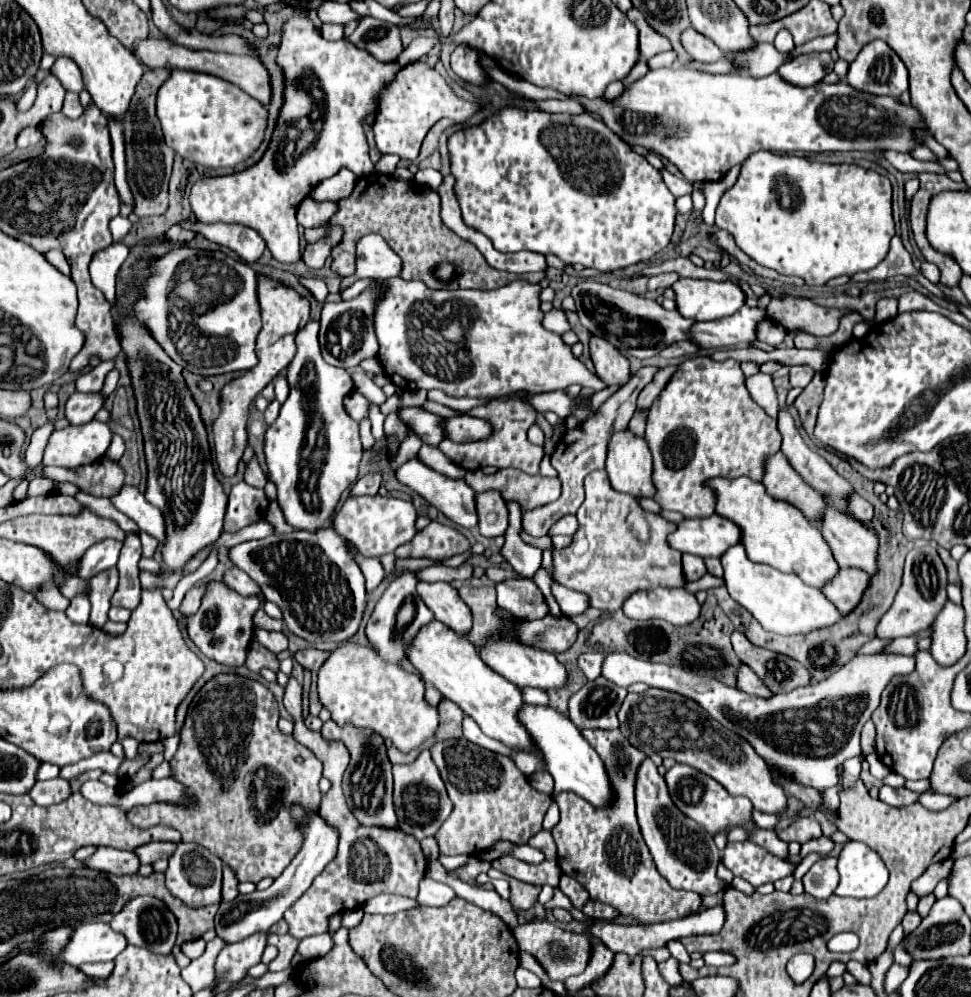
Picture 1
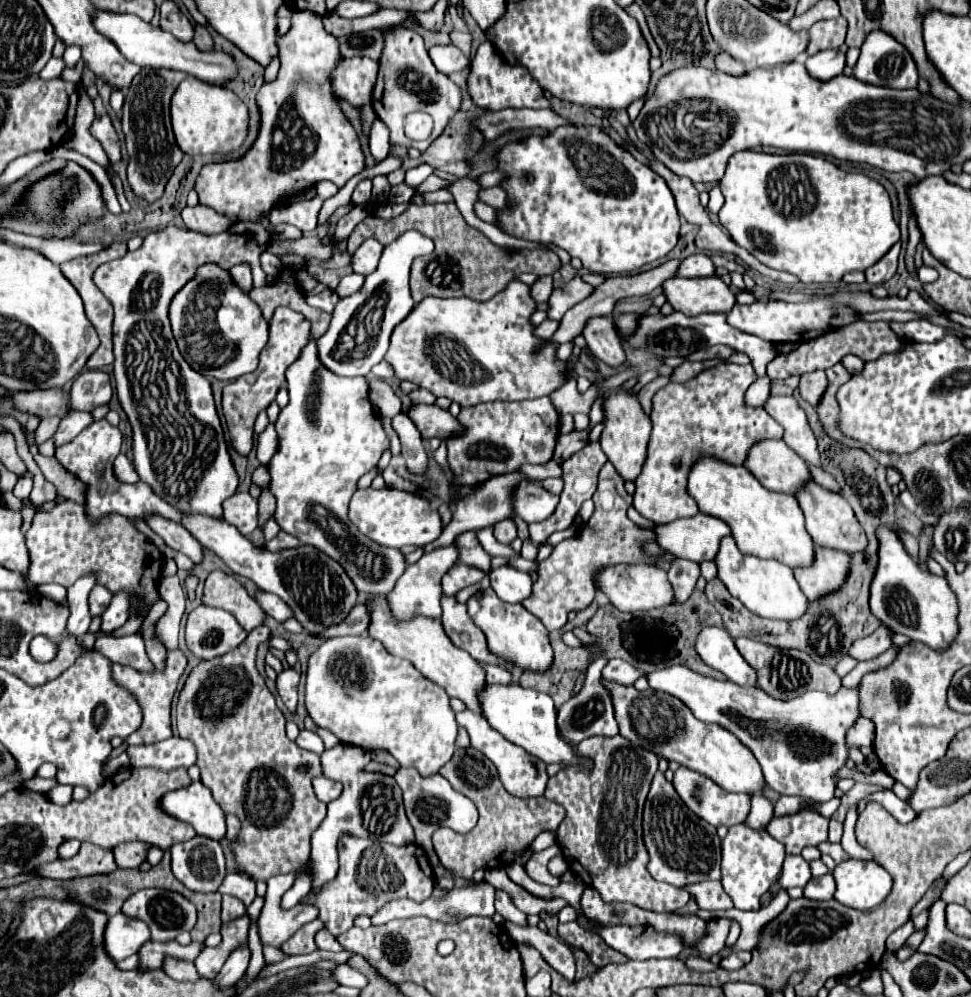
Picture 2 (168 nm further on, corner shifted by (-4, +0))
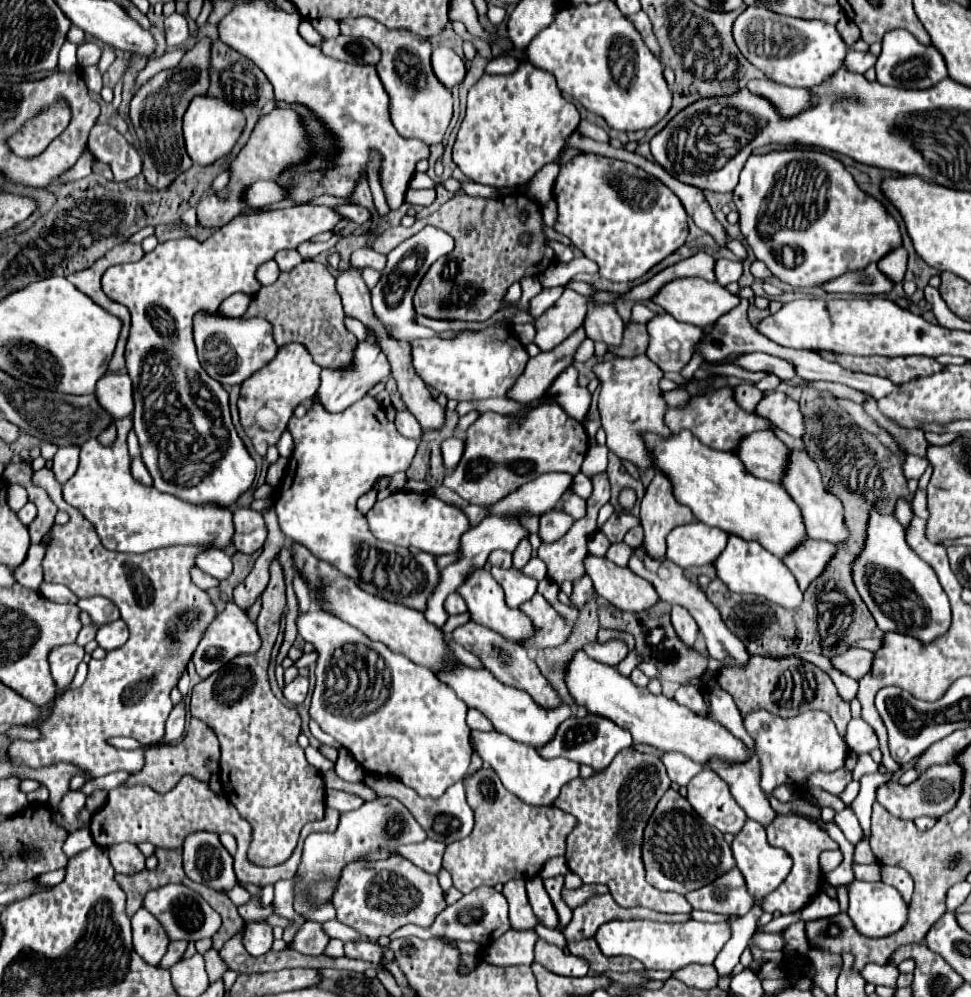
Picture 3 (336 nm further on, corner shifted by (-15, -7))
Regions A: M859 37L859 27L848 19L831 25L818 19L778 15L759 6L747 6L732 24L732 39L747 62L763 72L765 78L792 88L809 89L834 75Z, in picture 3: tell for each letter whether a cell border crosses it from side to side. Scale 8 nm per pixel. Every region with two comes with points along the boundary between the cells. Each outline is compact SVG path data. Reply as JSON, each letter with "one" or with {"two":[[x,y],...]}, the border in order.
{"A":{"two":[[836,25],[835,30],[848,49]]}}

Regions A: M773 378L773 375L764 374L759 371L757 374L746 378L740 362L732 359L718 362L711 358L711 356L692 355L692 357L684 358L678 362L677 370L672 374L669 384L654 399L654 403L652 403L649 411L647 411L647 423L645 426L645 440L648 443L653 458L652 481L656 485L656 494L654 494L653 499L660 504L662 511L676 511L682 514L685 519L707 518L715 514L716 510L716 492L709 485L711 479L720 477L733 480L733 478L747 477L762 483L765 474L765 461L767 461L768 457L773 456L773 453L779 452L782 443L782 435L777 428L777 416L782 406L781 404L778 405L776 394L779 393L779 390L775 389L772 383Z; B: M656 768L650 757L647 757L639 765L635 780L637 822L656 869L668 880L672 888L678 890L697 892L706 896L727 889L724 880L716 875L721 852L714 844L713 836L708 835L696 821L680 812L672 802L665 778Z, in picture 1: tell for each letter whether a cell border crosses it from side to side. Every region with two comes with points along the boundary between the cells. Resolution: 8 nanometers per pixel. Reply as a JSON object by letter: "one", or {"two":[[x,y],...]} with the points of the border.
{"A":{"two":[[746,378],[744,385],[750,397],[776,420]]},"B":"one"}

